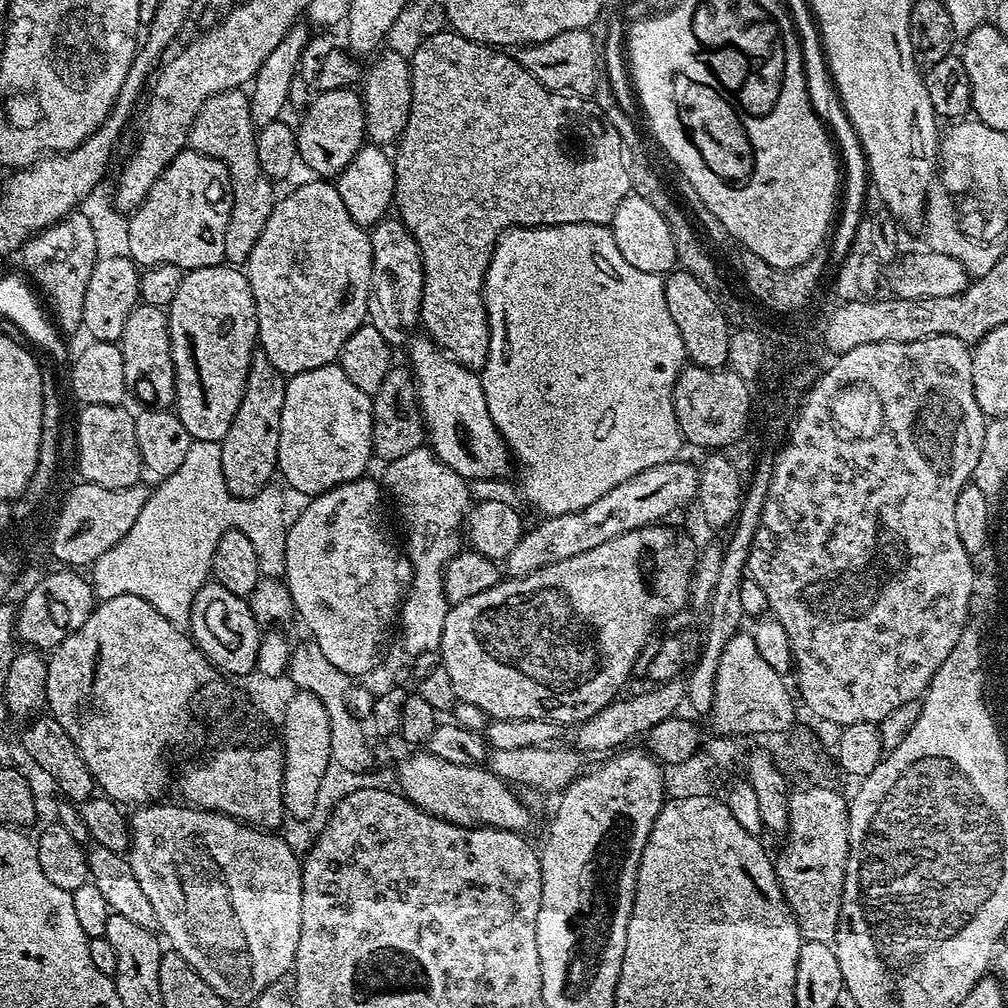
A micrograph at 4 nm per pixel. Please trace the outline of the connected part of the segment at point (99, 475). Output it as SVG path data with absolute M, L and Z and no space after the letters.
M86 404L79 409L81 412L76 416L76 464L80 467L79 479L83 483L106 486L110 490L122 490L123 488L129 488L141 483L142 477L140 477L140 472L142 473L142 465L140 462L140 451L138 450L138 437L134 434L134 422L136 418L131 411L128 413L126 409L127 407L118 404Z

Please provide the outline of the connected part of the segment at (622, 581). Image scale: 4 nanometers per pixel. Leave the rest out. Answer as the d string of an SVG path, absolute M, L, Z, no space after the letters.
M635 528L618 538L610 538L610 542L602 542L602 546L594 546L585 552L579 552L574 558L566 558L562 562L554 562L534 570L519 578L504 578L499 584L482 594L474 594L474 598L466 598L466 602L449 607L446 614L446 626L442 630L439 656L446 668L446 673L453 683L457 701L478 706L488 717L496 720L553 720L556 724L575 726L583 720L589 720L598 710L605 708L610 701L617 699L620 687L632 675L635 660L648 648L648 639L652 631L659 626L660 620L672 616L683 604L690 600L692 583L692 567L698 559L697 549L692 549L692 540L688 536L667 536L660 532L652 540L652 549L648 552L648 528Z

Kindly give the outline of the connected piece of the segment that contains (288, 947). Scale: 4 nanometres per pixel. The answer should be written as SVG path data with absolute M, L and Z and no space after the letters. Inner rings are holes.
M157 802L146 804L135 809L136 813L131 813L130 827L132 829L132 842L126 853L130 866L134 870L134 878L138 878L138 886L142 886L142 894L150 898L150 906L154 906L154 914L159 931L164 931L163 939L169 940L171 951L182 954L194 970L214 990L225 1002L232 1000L236 1004L244 1004L255 1001L264 990L272 984L281 983L285 979L284 975L293 971L296 962L296 951L298 950L298 937L296 937L296 924L302 926L302 874L296 876L296 868L302 864L301 857L292 853L292 848L283 840L268 830L261 830L251 824L243 824L241 820L235 820L233 816L223 816L220 812L201 812L191 806L181 806L176 804L164 804ZM224 908L228 908L228 916L236 912L236 936L232 932L224 932Z

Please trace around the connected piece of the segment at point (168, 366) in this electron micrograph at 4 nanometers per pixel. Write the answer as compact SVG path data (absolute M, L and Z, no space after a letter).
M137 303L130 318L126 318L126 330L122 330L118 343L124 354L124 371L134 382L134 396L136 392L139 403L168 408L176 399L176 371L172 365L167 311L153 304Z

